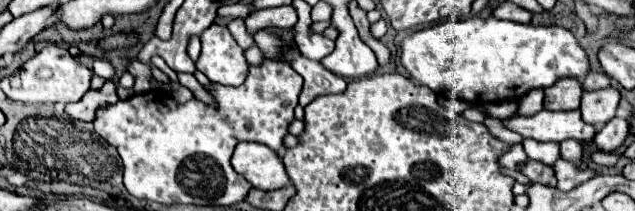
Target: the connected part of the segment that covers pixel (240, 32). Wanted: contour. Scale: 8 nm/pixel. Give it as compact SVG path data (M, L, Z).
M232 19L232 21L228 23L228 29L230 29L232 37L236 39L236 43L238 43L242 49L248 49L248 47L254 43L254 39L252 39L252 35L248 35L242 19Z

